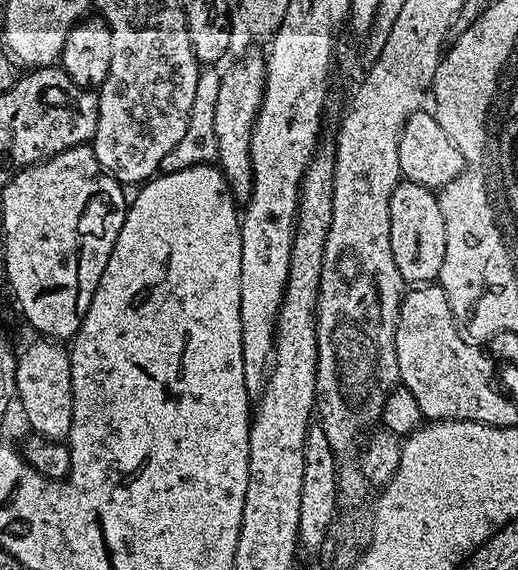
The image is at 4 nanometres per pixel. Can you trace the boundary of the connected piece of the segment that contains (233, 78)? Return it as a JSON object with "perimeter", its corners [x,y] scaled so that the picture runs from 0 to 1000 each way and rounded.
{"perimeter":[[[496,89],[458,104],[458,109],[427,128],[423,175],[415,188],[415,237],[423,244],[419,282],[452,347],[479,347],[486,337],[488,295],[485,293],[485,237],[512,158],[514,102]]]}

